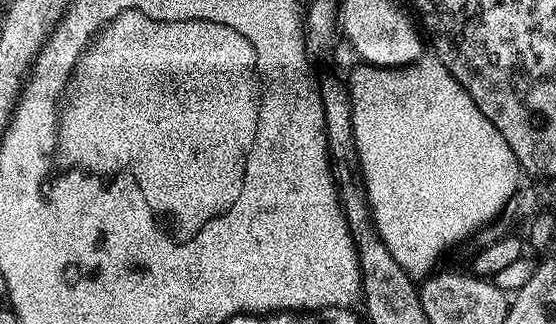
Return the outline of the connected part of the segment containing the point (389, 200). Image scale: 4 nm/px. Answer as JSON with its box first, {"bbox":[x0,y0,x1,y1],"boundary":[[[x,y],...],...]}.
{"bbox":[350,59,522,279],"boundary":[[[421,59],[412,65],[401,65],[390,70],[383,65],[360,63],[360,66],[352,73],[352,81],[350,80],[354,135],[360,152],[364,181],[368,184],[368,202],[372,204],[372,215],[376,219],[380,237],[383,238],[386,247],[390,247],[396,262],[416,279],[423,278],[429,272],[429,270],[427,271],[428,265],[434,264],[451,247],[452,241],[459,242],[461,238],[469,237],[475,229],[481,229],[487,221],[495,221],[504,210],[504,202],[509,201],[516,194],[517,188],[521,184],[520,177],[522,178],[522,170],[516,161],[514,151],[510,151],[510,143],[506,143],[506,139],[502,139],[498,127],[494,127],[494,123],[490,123],[490,119],[486,119],[486,115],[482,115],[482,111],[478,111],[478,103],[474,103],[474,99],[470,99],[470,95],[462,87],[462,83],[458,83],[454,79],[454,75],[450,75],[447,67],[439,59],[431,60]]]}

